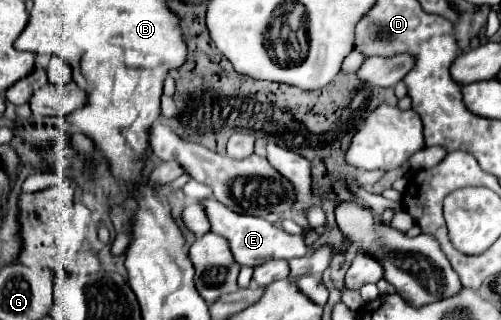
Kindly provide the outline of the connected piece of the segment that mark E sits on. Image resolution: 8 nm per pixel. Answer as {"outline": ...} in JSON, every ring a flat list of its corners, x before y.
{"outline":[[202,199,198,203,204,207,204,211,210,219,210,225,212,225,210,231,220,237,226,237,230,251,232,251,236,263,240,263,240,265,256,267,258,263,268,261,268,259,292,259,292,257,306,255,306,243,304,243,304,237,300,237,300,235,290,235,290,233,274,227,272,223,264,221,262,217,238,215,214,199]]}

